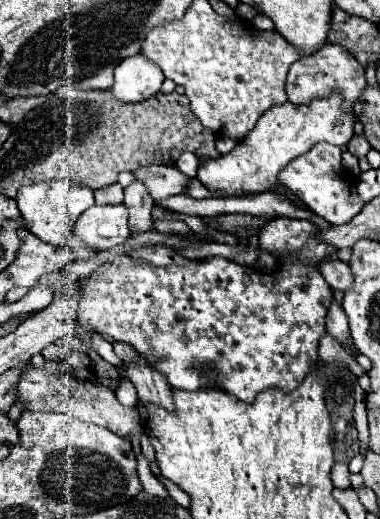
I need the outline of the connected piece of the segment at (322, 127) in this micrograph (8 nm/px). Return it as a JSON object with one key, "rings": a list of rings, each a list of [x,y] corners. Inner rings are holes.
{"rings":[[[338,91],[334,95],[328,95],[328,97],[322,97],[322,99],[312,99],[306,105],[294,105],[290,101],[282,103],[282,105],[274,105],[274,107],[270,107],[258,119],[254,131],[250,131],[250,135],[246,137],[244,143],[238,143],[226,155],[220,155],[218,159],[208,159],[204,165],[200,165],[198,167],[198,179],[208,189],[222,191],[226,195],[242,195],[242,193],[262,193],[262,191],[268,191],[270,187],[274,187],[278,183],[276,177],[286,167],[286,163],[290,163],[292,159],[304,155],[316,143],[328,141],[328,143],[334,143],[338,147],[346,145],[352,139],[352,135],[354,135],[354,123],[356,123],[356,117],[342,109],[342,95],[338,95]]]}

